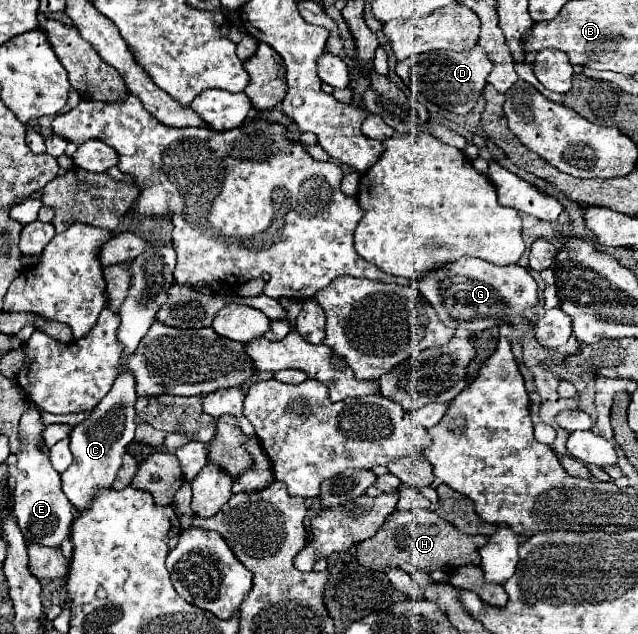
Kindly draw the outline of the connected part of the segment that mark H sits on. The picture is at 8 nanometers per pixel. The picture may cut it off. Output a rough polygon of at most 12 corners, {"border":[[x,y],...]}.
{"border":[[392,512],[356,558],[378,572],[478,566],[486,536]]}

